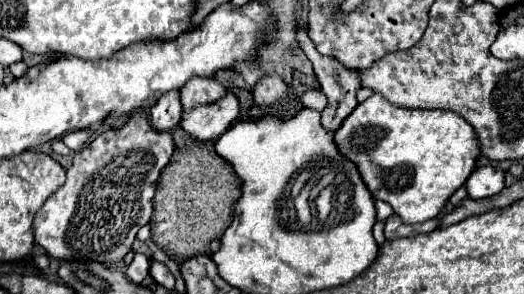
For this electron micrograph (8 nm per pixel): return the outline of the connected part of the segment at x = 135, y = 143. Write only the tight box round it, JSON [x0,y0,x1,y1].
[35,112,175,266]

